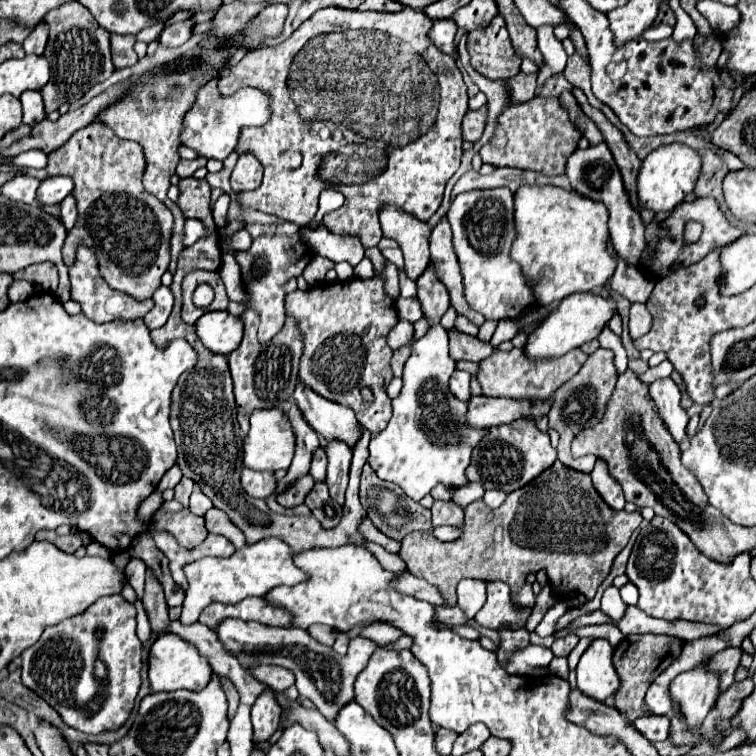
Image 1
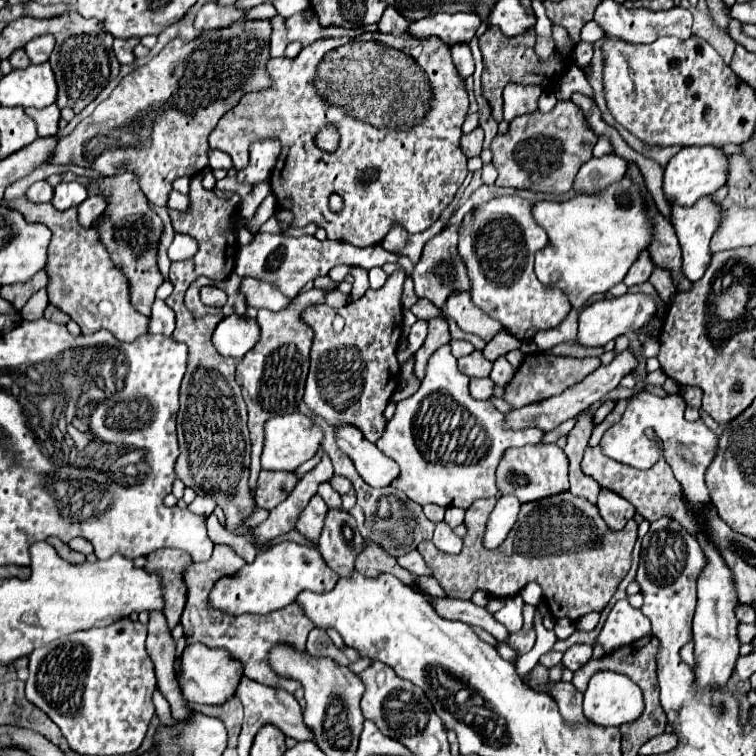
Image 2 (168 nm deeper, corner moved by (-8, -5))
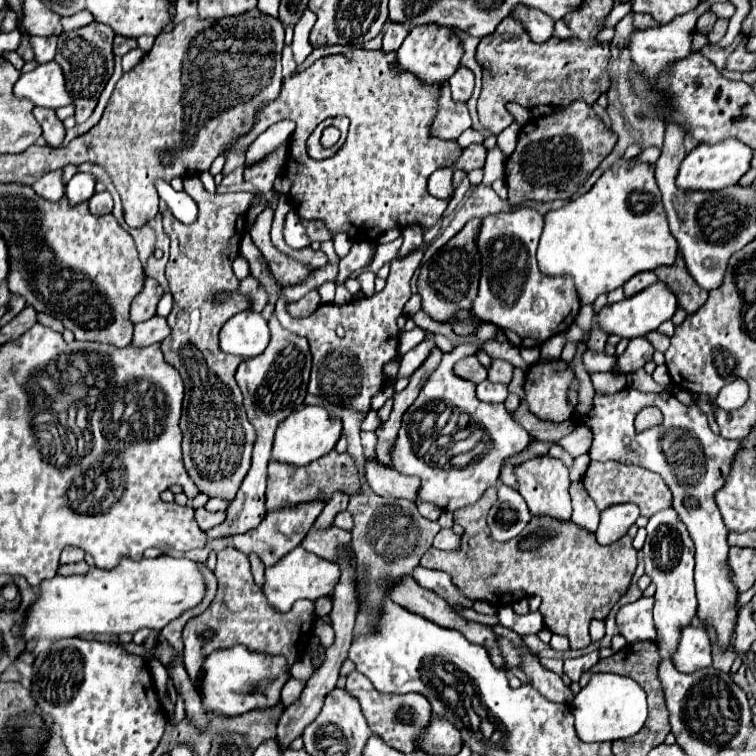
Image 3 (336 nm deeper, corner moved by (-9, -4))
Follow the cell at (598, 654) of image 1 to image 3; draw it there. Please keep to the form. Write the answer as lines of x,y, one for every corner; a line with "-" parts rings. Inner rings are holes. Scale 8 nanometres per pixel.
596,674
586,688
572,702
576,718
576,734
582,742
614,742
626,740
640,732
646,722
646,696
644,690
626,676

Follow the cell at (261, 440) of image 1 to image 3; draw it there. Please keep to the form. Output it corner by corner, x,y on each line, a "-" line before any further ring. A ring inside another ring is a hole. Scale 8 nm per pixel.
322,406
298,408
276,430
272,458
280,460
280,462
286,462
286,464
306,466
306,464
326,456
336,446
340,434
342,434
342,420
334,414
330,414
326,408
322,408

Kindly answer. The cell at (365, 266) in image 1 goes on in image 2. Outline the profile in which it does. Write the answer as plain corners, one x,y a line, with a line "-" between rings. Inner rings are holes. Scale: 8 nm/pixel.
375,267
375,269
369,271
369,283
371,283
371,289
383,287
385,279
387,279
387,273
385,273
381,267

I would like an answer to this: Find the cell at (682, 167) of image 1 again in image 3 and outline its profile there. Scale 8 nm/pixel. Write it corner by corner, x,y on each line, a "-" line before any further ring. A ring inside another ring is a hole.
728,138
718,144
700,144
682,160
680,172
676,178
676,186
680,190
704,190
704,192
734,186
748,172
752,154
754,154
754,150
736,138

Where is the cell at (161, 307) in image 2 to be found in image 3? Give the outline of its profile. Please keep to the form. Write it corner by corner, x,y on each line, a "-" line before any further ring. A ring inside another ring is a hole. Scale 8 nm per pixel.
154,316
152,320
140,322
134,326
134,338
132,338
130,346
146,348
146,346
152,346
156,342
162,342
168,334
170,334
170,328
166,324
166,318

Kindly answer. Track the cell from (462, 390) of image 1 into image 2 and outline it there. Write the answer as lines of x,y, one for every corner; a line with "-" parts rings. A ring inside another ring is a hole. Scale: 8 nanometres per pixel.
471,379
469,393
473,399
489,399
493,393
493,381
491,379

